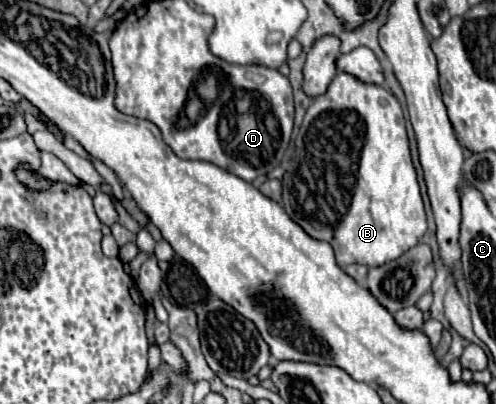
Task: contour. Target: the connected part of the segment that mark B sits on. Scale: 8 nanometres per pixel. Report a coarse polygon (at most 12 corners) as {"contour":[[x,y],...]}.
{"contour":[[317,38],[283,208],[339,266],[419,244],[401,104]]}

